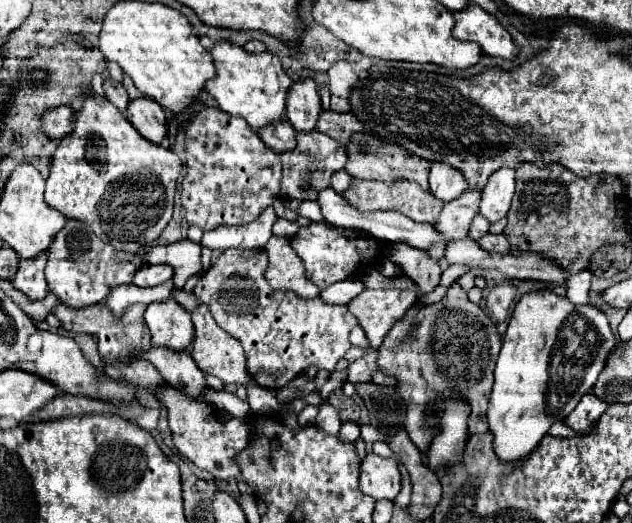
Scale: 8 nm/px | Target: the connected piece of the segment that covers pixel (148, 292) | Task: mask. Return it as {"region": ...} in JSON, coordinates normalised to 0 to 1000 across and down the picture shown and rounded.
{"region":[[[266,535],[253,547],[244,551],[218,551],[212,543],[199,543],[199,547],[184,547],[174,566],[171,566],[171,589],[190,604],[206,581],[225,577],[225,581],[241,581],[241,577],[259,577],[269,570],[275,551],[275,539]]]}

